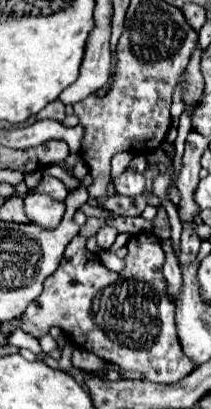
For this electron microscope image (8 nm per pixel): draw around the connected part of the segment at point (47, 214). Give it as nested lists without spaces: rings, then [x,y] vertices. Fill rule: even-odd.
[[[39,193],[25,197],[27,219],[43,229],[55,229],[61,223],[63,213],[65,213],[65,203],[61,201],[53,201],[51,197]]]

